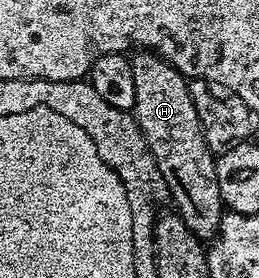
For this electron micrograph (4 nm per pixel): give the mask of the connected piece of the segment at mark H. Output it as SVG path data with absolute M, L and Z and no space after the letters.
M138 52L130 58L132 77L136 79L136 104L132 111L138 120L138 127L154 158L156 168L160 172L165 189L170 189L170 198L174 201L173 209L188 224L188 228L197 238L213 240L218 234L220 220L224 213L220 184L216 184L216 154L206 143L206 137L200 124L200 116L196 116L196 104L190 95L190 83L174 66L168 65L164 59L153 52Z

